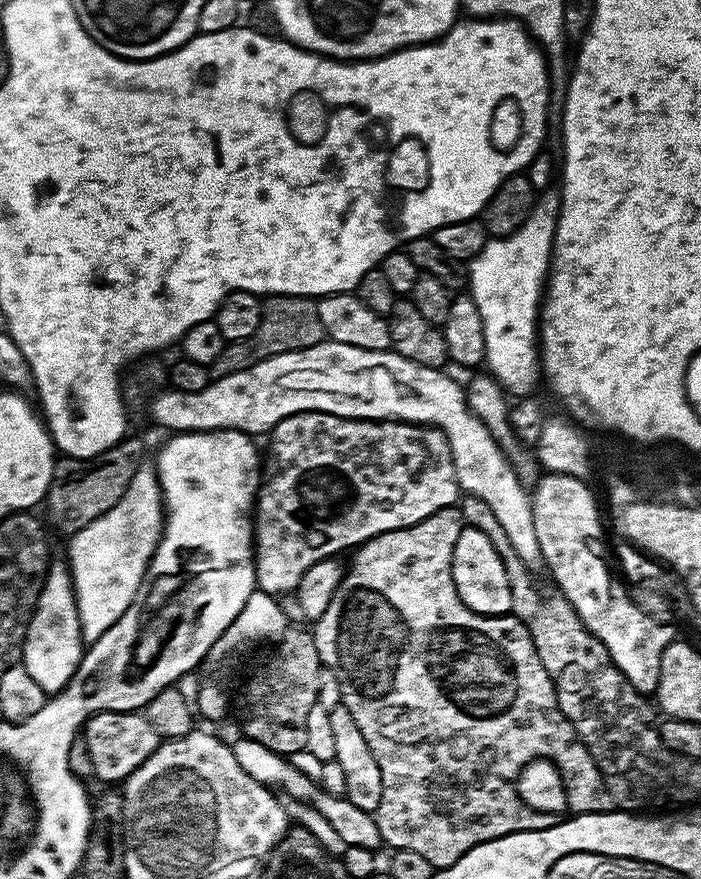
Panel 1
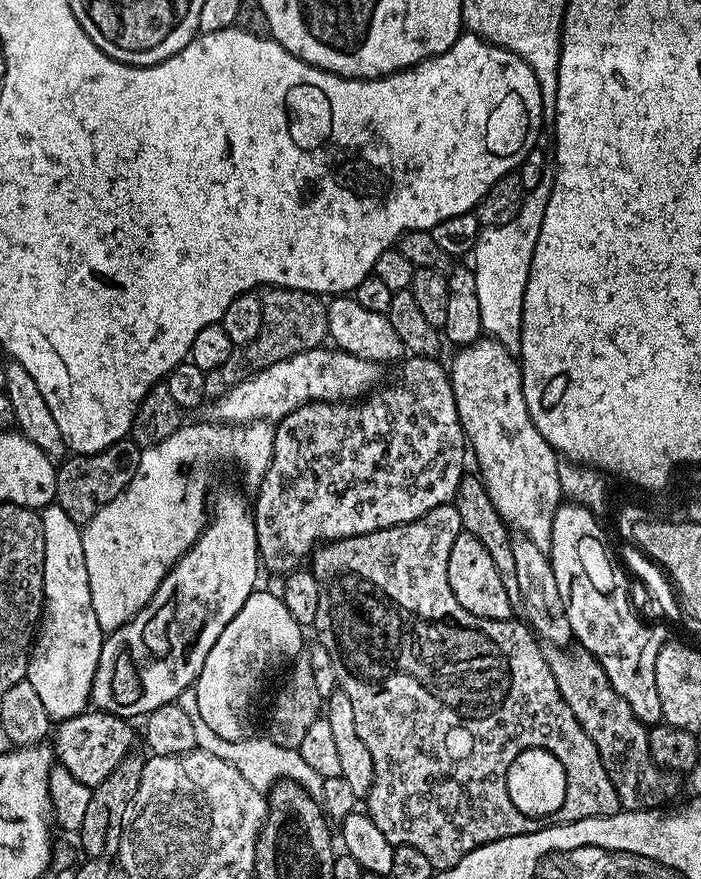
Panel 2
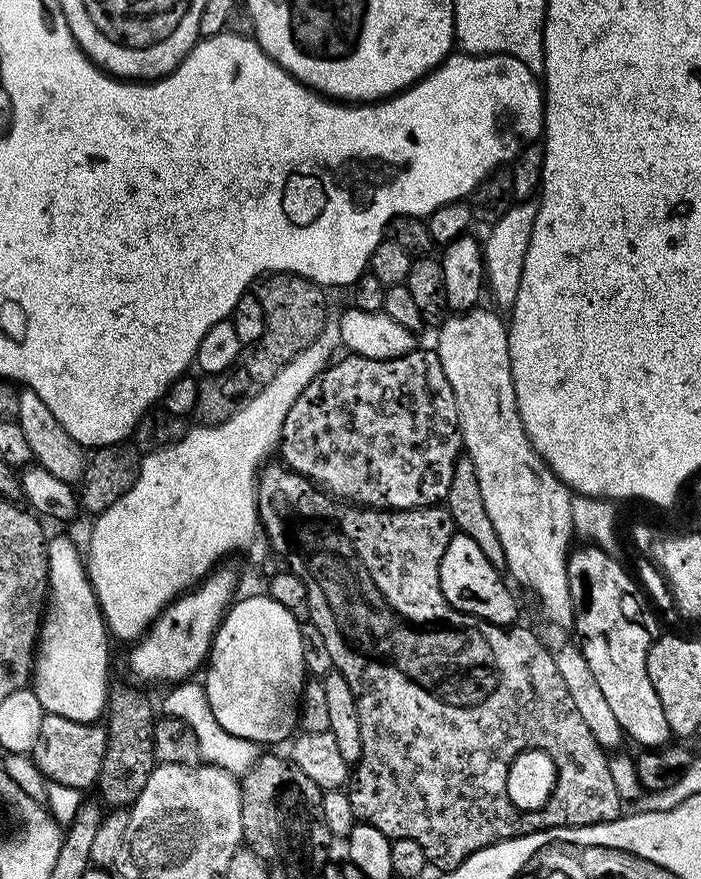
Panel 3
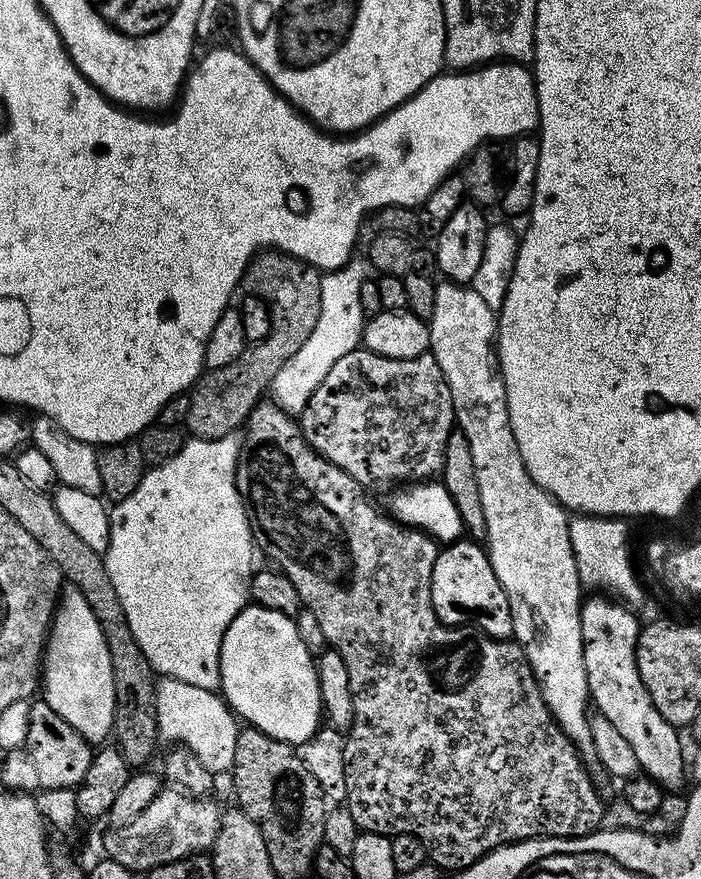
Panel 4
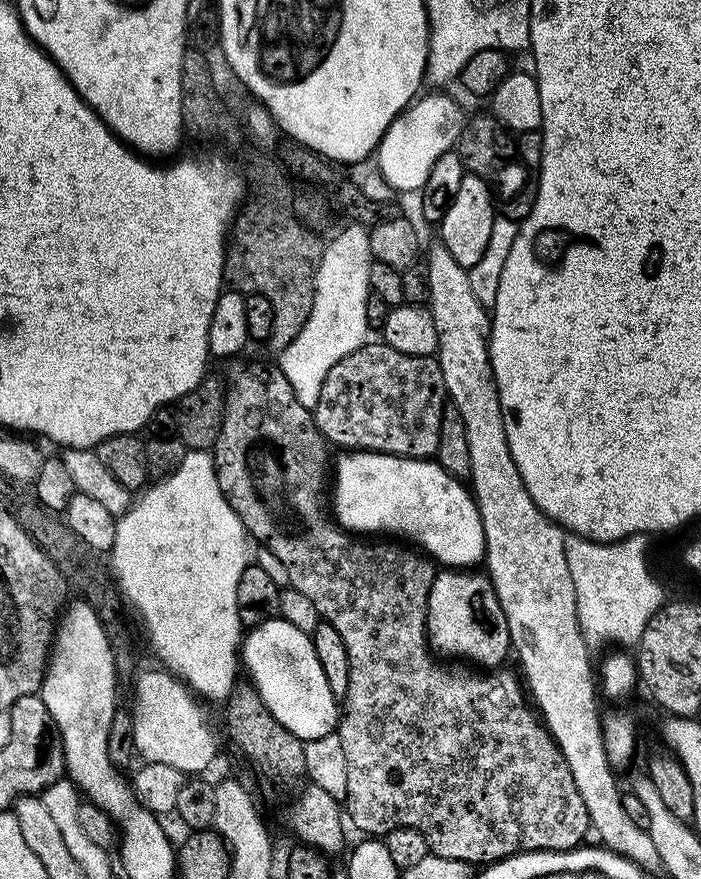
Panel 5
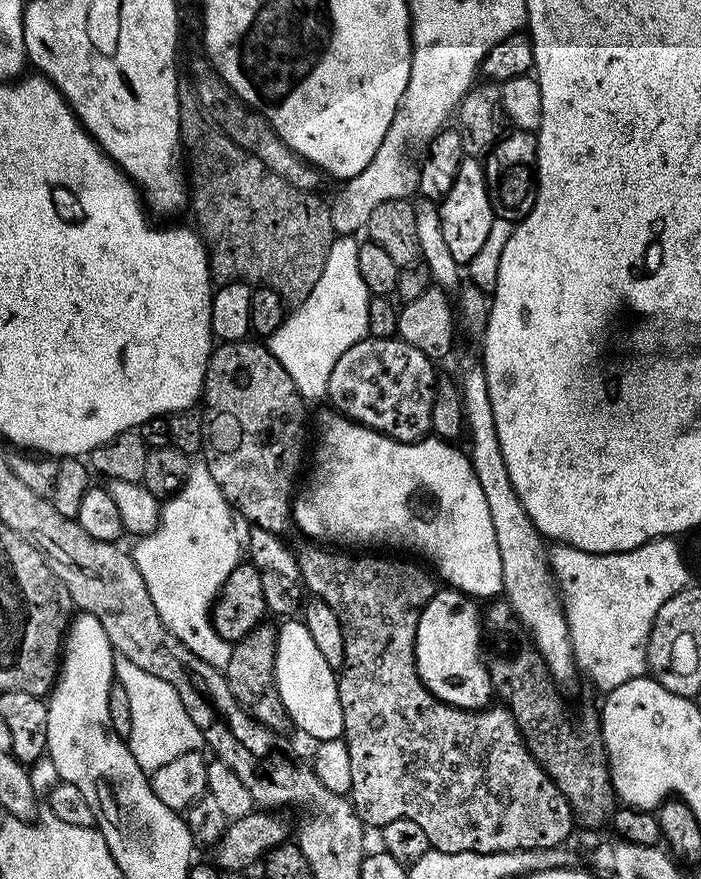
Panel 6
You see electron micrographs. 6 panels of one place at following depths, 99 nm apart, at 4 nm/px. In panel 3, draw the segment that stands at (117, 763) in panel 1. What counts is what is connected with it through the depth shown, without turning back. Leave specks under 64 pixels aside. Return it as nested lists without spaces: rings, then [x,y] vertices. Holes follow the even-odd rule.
[[[45,712],[42,718],[42,730],[38,734],[38,742],[34,742],[30,759],[36,768],[45,776],[45,781],[60,783],[62,786],[86,790],[100,779],[102,758],[108,749],[108,730],[103,723],[83,724],[70,718],[62,718],[62,714]]]

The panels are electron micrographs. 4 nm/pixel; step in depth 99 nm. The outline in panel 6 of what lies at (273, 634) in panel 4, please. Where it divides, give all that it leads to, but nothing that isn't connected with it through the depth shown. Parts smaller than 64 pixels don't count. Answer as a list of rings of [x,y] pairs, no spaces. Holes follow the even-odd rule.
[[[288,618],[283,621],[284,625],[279,625],[276,633],[276,685],[278,686],[278,694],[282,698],[282,706],[288,712],[289,721],[293,725],[296,724],[308,736],[313,736],[313,741],[319,742],[322,740],[338,740],[344,734],[344,715],[342,714],[342,706],[340,705],[340,685],[338,683],[337,673],[328,665],[326,658],[322,658],[322,653],[319,652],[318,646],[314,646],[314,638],[310,638],[310,630],[306,630],[303,622],[296,618]]]

